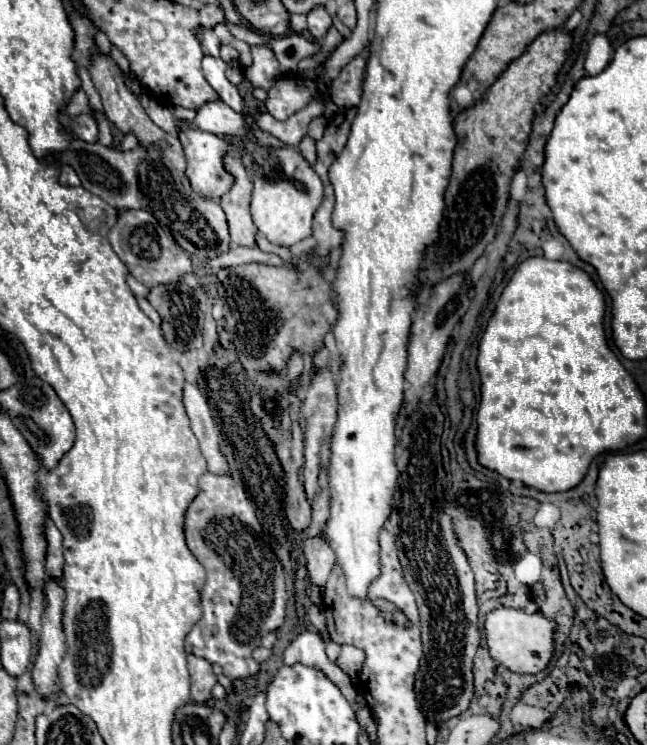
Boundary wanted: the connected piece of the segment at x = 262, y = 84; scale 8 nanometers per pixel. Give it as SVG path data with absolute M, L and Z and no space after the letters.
M264 44L252 46L250 50L252 50L252 66L242 66L242 74L254 88L270 90L272 82L276 82L276 78L280 78L278 60L276 60L272 48L268 48Z

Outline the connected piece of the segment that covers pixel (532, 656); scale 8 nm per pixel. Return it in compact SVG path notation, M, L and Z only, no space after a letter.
M498 608L486 616L484 626L490 656L508 670L520 674L538 674L550 664L554 656L554 632L558 628L552 618L544 618L540 612L526 614L518 608Z

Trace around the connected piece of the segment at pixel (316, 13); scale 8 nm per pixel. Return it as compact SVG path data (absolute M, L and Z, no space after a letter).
M314 6L308 12L308 30L316 40L322 40L330 26L332 26L332 16L326 12L324 6Z

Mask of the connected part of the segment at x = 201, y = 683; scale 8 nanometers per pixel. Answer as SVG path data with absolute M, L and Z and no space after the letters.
M188 656L188 670L190 670L190 690L192 690L192 700L194 702L208 702L212 698L212 688L216 686L218 678L212 672L212 664L204 658L198 656Z

